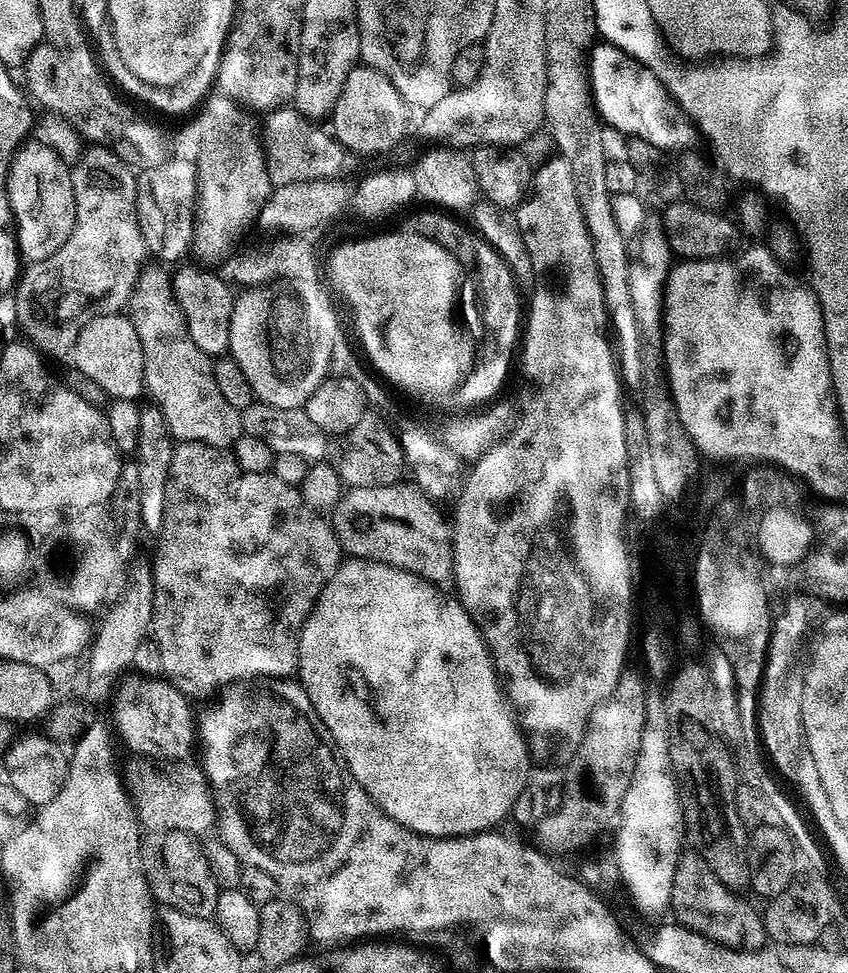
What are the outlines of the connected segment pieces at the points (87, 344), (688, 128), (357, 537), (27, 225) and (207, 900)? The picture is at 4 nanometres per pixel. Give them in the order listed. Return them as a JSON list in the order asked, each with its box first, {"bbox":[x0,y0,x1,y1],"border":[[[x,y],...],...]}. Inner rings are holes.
[{"bbox":[74,318,146,401],"border":[[[105,318],[88,329],[74,357],[80,363],[79,375],[99,386],[105,397],[113,401],[138,401],[146,392],[146,361],[142,342],[131,323],[119,324],[119,319]]]},{"bbox":[588,46,698,154],"border":[[[611,46],[593,47],[588,57],[588,82],[597,116],[605,125],[613,124],[624,138],[650,142],[650,146],[659,148],[661,153],[668,154],[668,151],[676,152],[675,154],[691,153],[696,140],[698,141],[696,125],[689,120],[685,112],[681,112],[676,101],[651,72],[628,62],[620,64],[620,60],[622,61],[622,53]]]},{"bbox":[330,486,452,586],"border":[[[405,486],[349,489],[330,513],[332,529],[336,531],[336,537],[338,538],[341,549],[343,549],[349,557],[357,560],[371,560],[374,564],[385,564],[391,568],[399,568],[402,572],[410,572],[413,576],[419,576],[421,580],[426,580],[429,584],[437,586],[443,585],[443,580],[446,580],[446,582],[452,580],[452,538],[450,535],[450,524],[444,521],[443,514],[432,505],[435,503],[433,503],[429,497],[425,496],[419,488],[415,486],[409,486],[409,488],[404,487]]]},{"bbox":[10,150,78,264],"border":[[[45,150],[40,156],[40,165],[28,176],[24,189],[13,195],[10,200],[14,209],[14,220],[20,227],[18,248],[25,257],[36,264],[52,260],[64,247],[73,243],[78,232],[78,192],[72,189],[65,161],[54,151]],[[28,255],[28,256],[27,256]]]},{"bbox":[150,834,220,920],"border":[[[172,834],[160,848],[160,857],[156,860],[156,865],[150,868],[150,883],[152,885],[152,895],[164,908],[173,908],[182,914],[190,914],[190,918],[202,918],[212,920],[216,914],[216,907],[220,901],[220,888],[214,882],[214,874],[210,874],[210,866],[204,857],[204,848],[201,847],[193,837]]]}]

